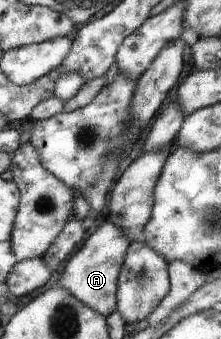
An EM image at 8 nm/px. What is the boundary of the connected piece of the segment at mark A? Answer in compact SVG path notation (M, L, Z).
M108 218L104 222L71 258L59 284L63 284L63 288L67 288L73 296L79 297L83 304L109 318L119 311L119 282L132 242L121 226L113 224Z

